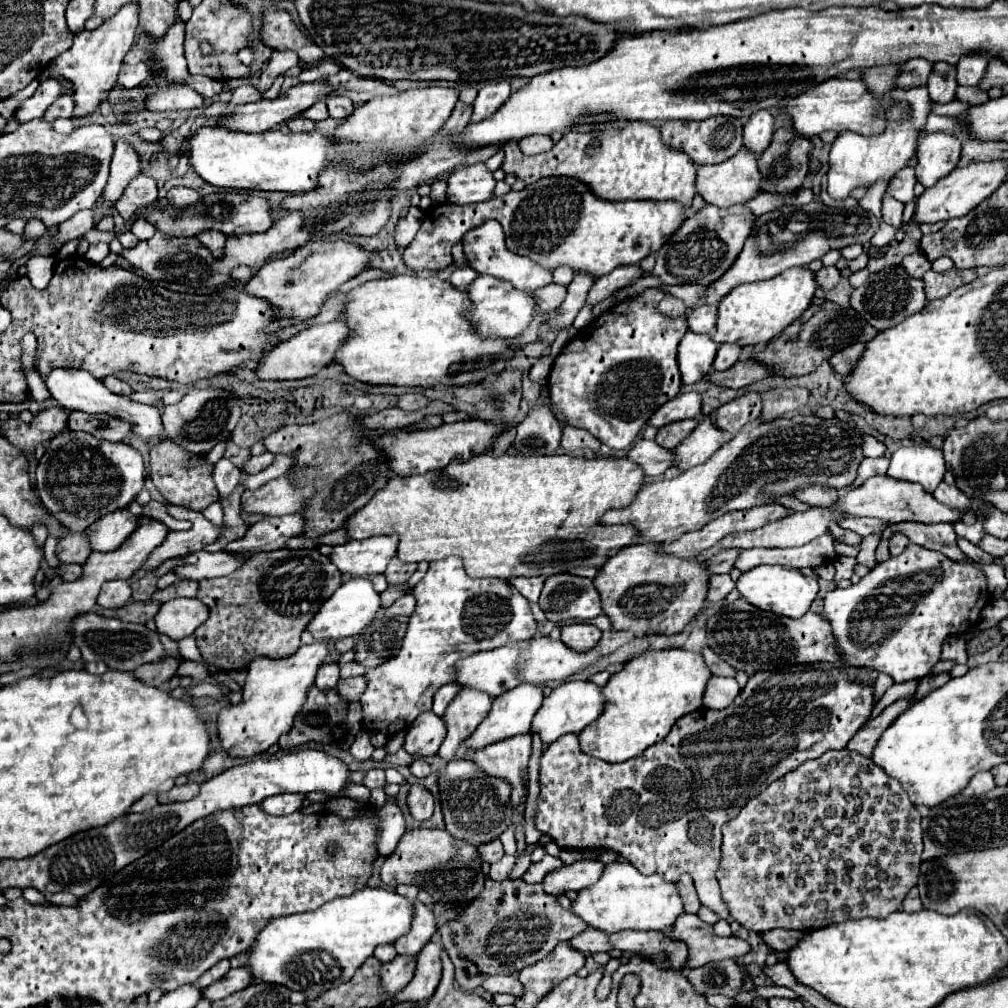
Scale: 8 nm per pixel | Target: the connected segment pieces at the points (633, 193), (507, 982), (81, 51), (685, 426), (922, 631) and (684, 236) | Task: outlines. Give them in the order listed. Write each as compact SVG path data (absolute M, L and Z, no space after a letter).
M627 121L617 127L595 129L595 131L569 131L553 145L551 151L527 157L521 153L517 143L505 143L505 161L501 169L507 175L517 175L527 185L541 177L567 175L585 181L595 195L609 201L625 199L677 199L685 207L691 205L695 191L697 169L695 163L681 151L665 147L661 133L651 123Z
M499 975L499 977L489 977L483 981L483 989L489 991L491 995L495 993L513 993L513 995L523 995L523 987L521 987L521 981L515 979L515 977L505 977L505 975Z
M129 1L99 29L75 33L69 51L61 53L57 59L51 61L49 65L51 76L61 76L73 83L73 101L75 101L73 115L89 115L97 109L97 105L103 99L107 99L107 91L111 91L117 83L123 57L135 41L137 25L139 25L139 7L135 1Z
M685 419L685 421L675 421L675 423L669 423L665 427L659 429L657 433L657 443L661 447L667 447L667 449L675 449L695 427L697 427L697 419Z
M909 543L897 557L889 557L877 563L857 585L835 589L823 599L821 615L831 623L841 657L855 667L873 667L875 671L887 673L895 683L919 679L939 661L941 645L949 635L961 635L971 631L979 623L981 609L989 601L987 577L979 571L969 557L963 561L951 561L939 551L925 549Z
M705 205L701 211L693 213L685 219L681 229L655 253L655 267L651 271L653 277L661 279L665 285L683 285L683 283L699 283L711 285L735 263L745 239L749 239L753 231L755 215L749 213L747 205L733 205L727 209L719 209L715 205Z

